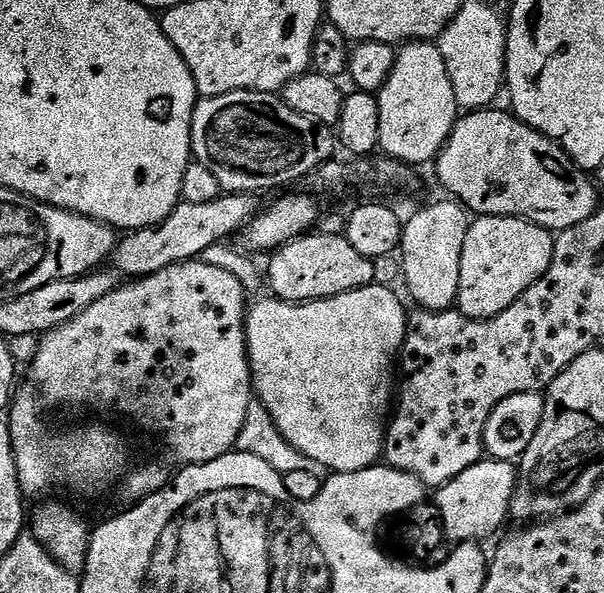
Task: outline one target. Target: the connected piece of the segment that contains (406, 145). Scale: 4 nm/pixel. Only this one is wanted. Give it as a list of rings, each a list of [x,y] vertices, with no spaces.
[[[409,41],[399,48],[388,80],[378,92],[380,100],[379,150],[397,163],[431,164],[444,148],[458,118],[454,85],[446,73],[439,46],[432,41]]]

